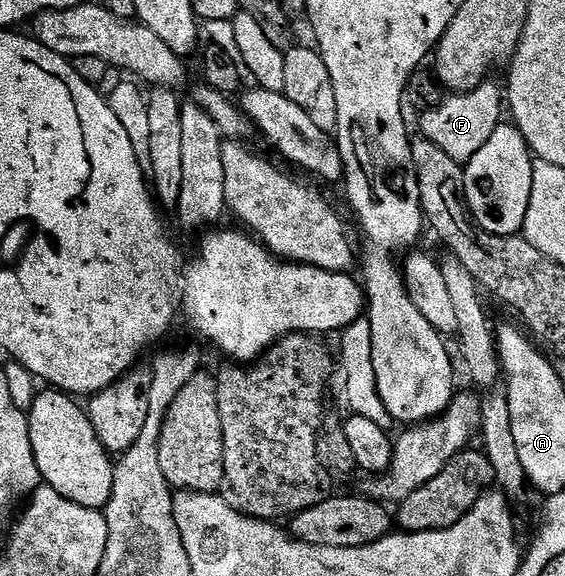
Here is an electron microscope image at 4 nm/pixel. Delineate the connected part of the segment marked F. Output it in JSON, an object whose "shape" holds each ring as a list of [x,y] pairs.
{"shape":[[[487,82],[471,92],[447,95],[436,110],[421,113],[420,120],[421,135],[436,146],[440,146],[440,150],[444,150],[448,158],[464,166],[476,154],[476,150],[480,150],[480,146],[484,146],[488,138],[492,138],[498,125],[503,123],[503,89],[497,88],[493,82]]]}

